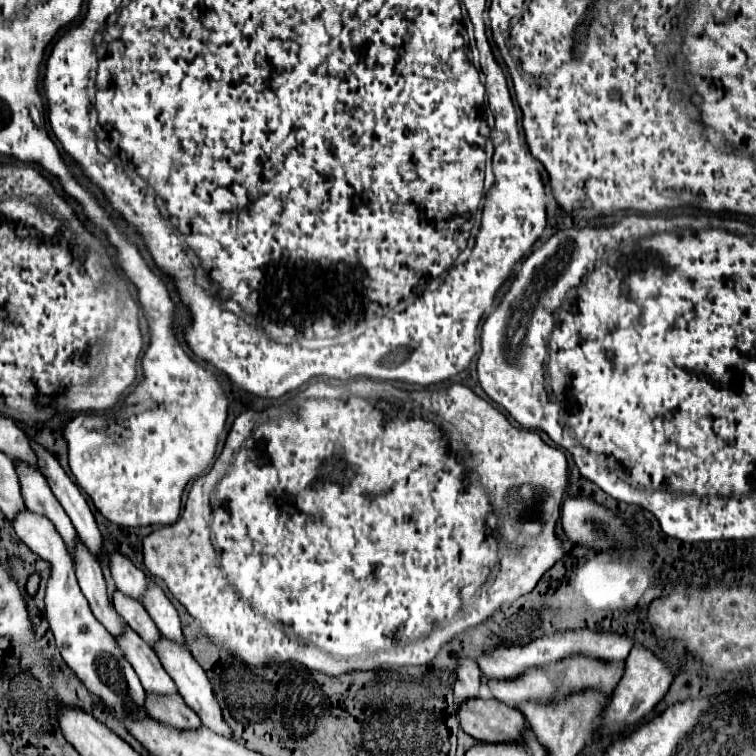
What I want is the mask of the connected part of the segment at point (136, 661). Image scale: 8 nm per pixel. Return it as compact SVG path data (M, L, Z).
M129 626L125 636L117 638L117 644L125 652L125 658L133 664L141 684L145 686L145 692L155 696L177 694L177 686L173 684L173 678L161 666L157 654L151 650L149 644L141 642L141 638Z

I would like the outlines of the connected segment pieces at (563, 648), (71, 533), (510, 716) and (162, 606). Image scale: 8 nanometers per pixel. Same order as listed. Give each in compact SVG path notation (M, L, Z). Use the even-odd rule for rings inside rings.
M583 628L583 630L567 630L565 634L555 632L551 636L537 638L527 646L509 646L509 648L499 646L491 656L479 658L477 664L479 664L481 672L485 672L485 676L491 680L515 680L533 668L549 666L551 662L559 662L559 660L577 656L577 654L583 654L583 656L589 656L593 660L601 660L607 664L623 662L631 648L633 648L633 640L627 636L617 636L613 632L597 632L597 630Z
M17 464L15 468L19 472L19 480L21 480L21 492L23 498L27 500L25 506L29 510L33 510L35 514L41 514L45 518L51 520L51 524L55 526L55 530L61 534L69 554L75 558L75 546L77 546L77 532L73 530L73 524L69 520L69 516L65 514L63 506L57 502L57 498L53 496L45 476L33 468L33 466L25 466L25 464Z
M467 700L459 710L461 728L479 742L487 744L525 744L525 716L497 700Z
M147 580L147 582L149 582L149 588L147 588L145 600L143 600L145 610L157 624L163 638L169 638L171 642L179 642L181 648L187 648L183 632L181 632L181 620L179 620L175 606L171 604L171 600L163 594L163 590L157 584L153 584L151 580Z

